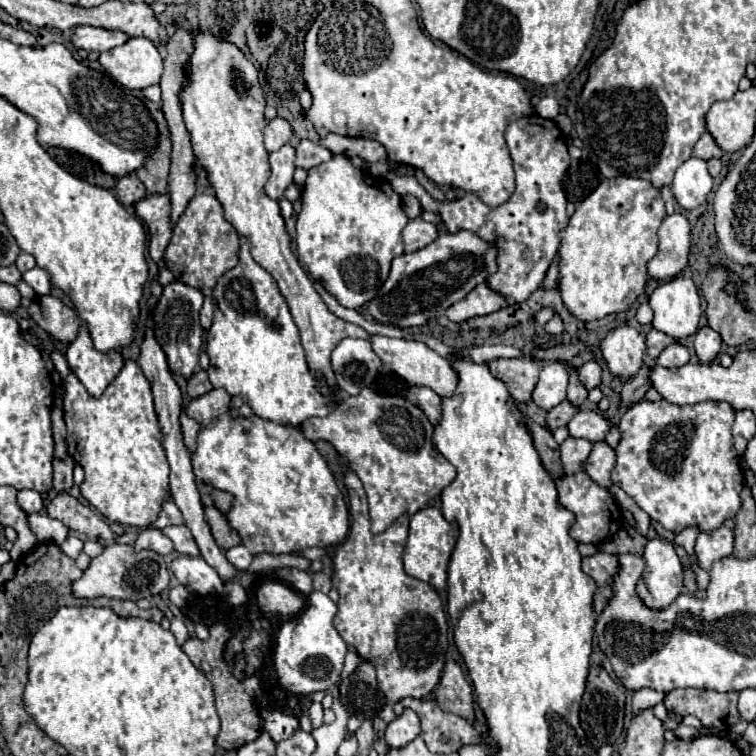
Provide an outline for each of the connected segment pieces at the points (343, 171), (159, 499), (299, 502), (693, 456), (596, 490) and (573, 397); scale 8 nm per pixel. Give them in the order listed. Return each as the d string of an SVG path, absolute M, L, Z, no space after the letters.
M336 155L328 163L316 165L308 171L308 179L302 193L302 209L296 221L296 251L300 263L308 273L322 283L322 287L338 299L340 305L348 309L358 309L366 305L378 289L384 285L390 273L390 261L396 255L404 253L402 229L408 223L408 217L402 209L402 199L392 191L386 181L372 179L364 171L356 169L344 155Z
M128 359L100 397L92 397L70 371L64 393L64 421L68 427L68 453L86 473L80 485L82 497L108 521L142 529L150 527L158 519L162 503L170 497L170 469L162 447L162 429L154 411L152 389L138 363Z
M212 389L210 393L192 399L188 405L188 415L204 425L198 435L198 447L192 455L192 467L198 481L204 481L216 489L234 495L230 513L226 515L230 525L240 533L242 543L252 555L258 553L296 553L306 547L326 548L343 541L348 533L348 509L344 496L334 481L322 455L316 451L314 443L308 441L300 429L270 423L252 417L230 417L230 395L224 389Z
M642 399L640 403L632 405L632 407L622 415L622 419L620 419L618 429L620 429L620 433L622 433L622 441L620 441L620 445L616 447L616 457L618 457L618 459L616 459L616 467L612 469L612 483L618 485L620 489L624 489L624 491L636 501L636 505L638 505L642 511L646 511L646 513L650 515L650 519L658 521L664 529L668 529L668 531L672 531L672 533L680 533L680 531L686 529L686 527L696 527L698 531L714 531L714 529L722 527L726 519L730 519L730 517L734 517L734 515L738 513L738 509L740 509L740 505L742 505L742 503L740 503L740 491L742 491L742 487L744 487L744 475L742 475L742 471L740 471L738 453L736 453L736 449L734 449L734 445L732 445L732 433L730 433L732 423L734 423L734 415L736 415L736 411L730 407L730 403L704 401L704 403L696 403L696 405L674 405L674 403L668 403L666 399L662 399L662 401L658 401L658 403L652 403L652 401L648 401L648 399Z
M576 473L576 475L568 475L556 481L558 487L558 495L560 495L560 505L570 509L576 515L576 521L570 529L570 535L574 541L578 543L598 543L598 541L606 541L610 539L618 529L622 529L622 513L616 505L616 501L612 499L610 491L606 487L598 487L598 483L594 483L586 473Z
M564 361L564 365L570 369L570 385L568 385L568 401L574 405L582 405L586 401L588 389L578 381L578 369Z

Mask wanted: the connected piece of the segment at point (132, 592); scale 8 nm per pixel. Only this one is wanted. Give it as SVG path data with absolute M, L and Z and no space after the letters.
M108 545L98 557L92 559L90 567L84 571L84 575L74 581L74 593L84 599L94 599L100 595L116 597L116 599L130 599L138 601L142 597L152 597L162 593L170 583L170 573L166 567L166 561L156 551L134 551L132 545Z

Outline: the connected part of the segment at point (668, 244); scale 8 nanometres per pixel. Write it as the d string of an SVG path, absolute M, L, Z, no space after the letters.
M668 215L658 229L658 253L648 263L650 277L668 281L676 277L688 263L690 225L684 215Z

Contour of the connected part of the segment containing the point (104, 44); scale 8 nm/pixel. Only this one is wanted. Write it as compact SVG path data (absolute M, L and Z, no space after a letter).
M76 27L72 35L72 45L76 49L104 53L118 45L124 45L130 37L122 31L110 31L102 27Z

